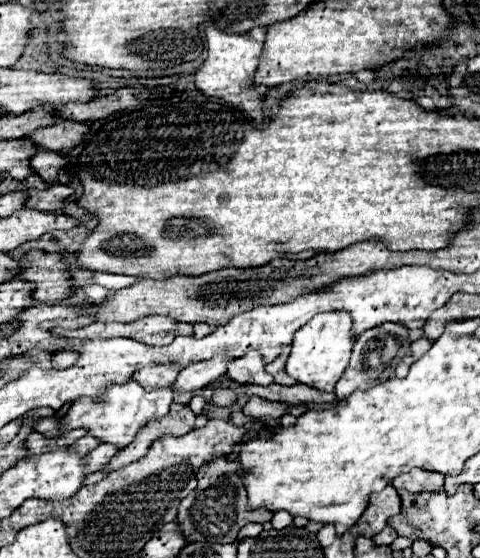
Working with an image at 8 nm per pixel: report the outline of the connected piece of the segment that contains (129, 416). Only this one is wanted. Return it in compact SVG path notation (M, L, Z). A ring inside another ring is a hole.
M129 380L125 384L115 384L107 388L103 402L75 402L69 412L61 418L61 430L59 436L65 436L67 432L75 428L87 430L89 436L97 438L99 442L113 444L115 448L123 450L135 434L151 420L159 420L169 412L169 406L173 402L171 388L155 388L147 392L139 382Z

